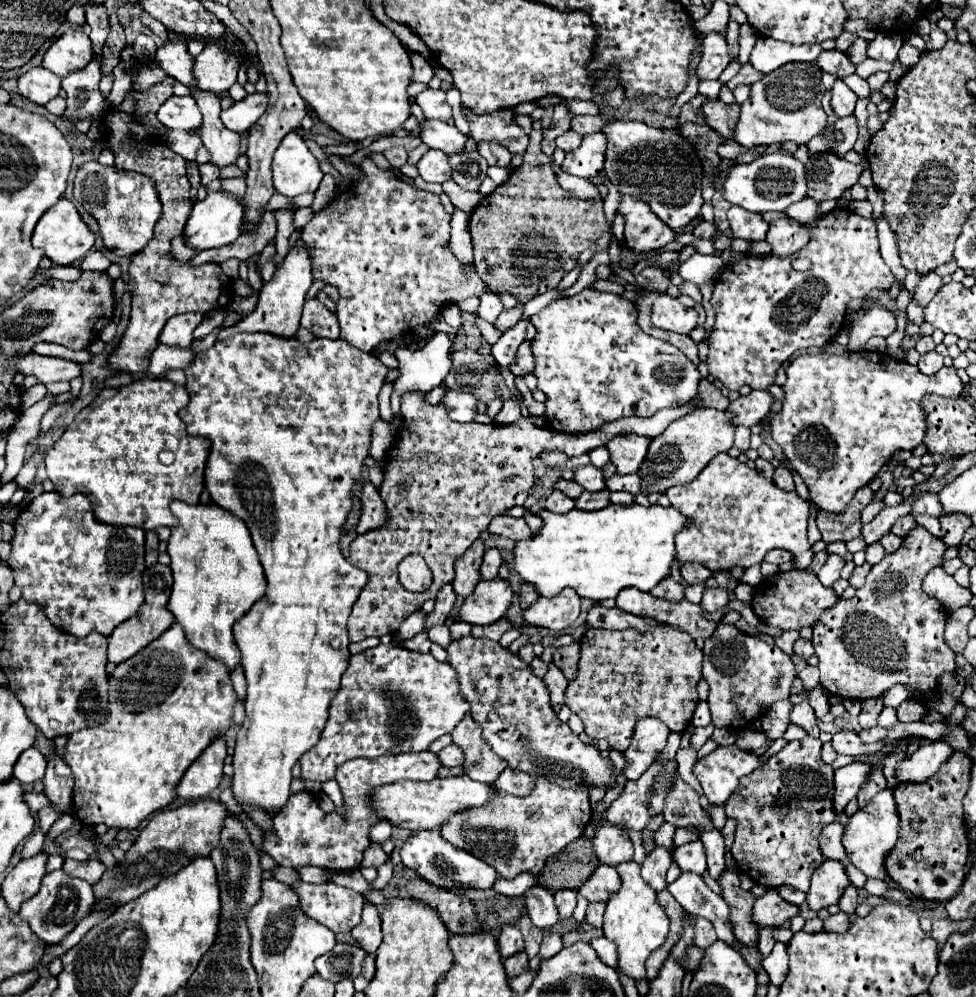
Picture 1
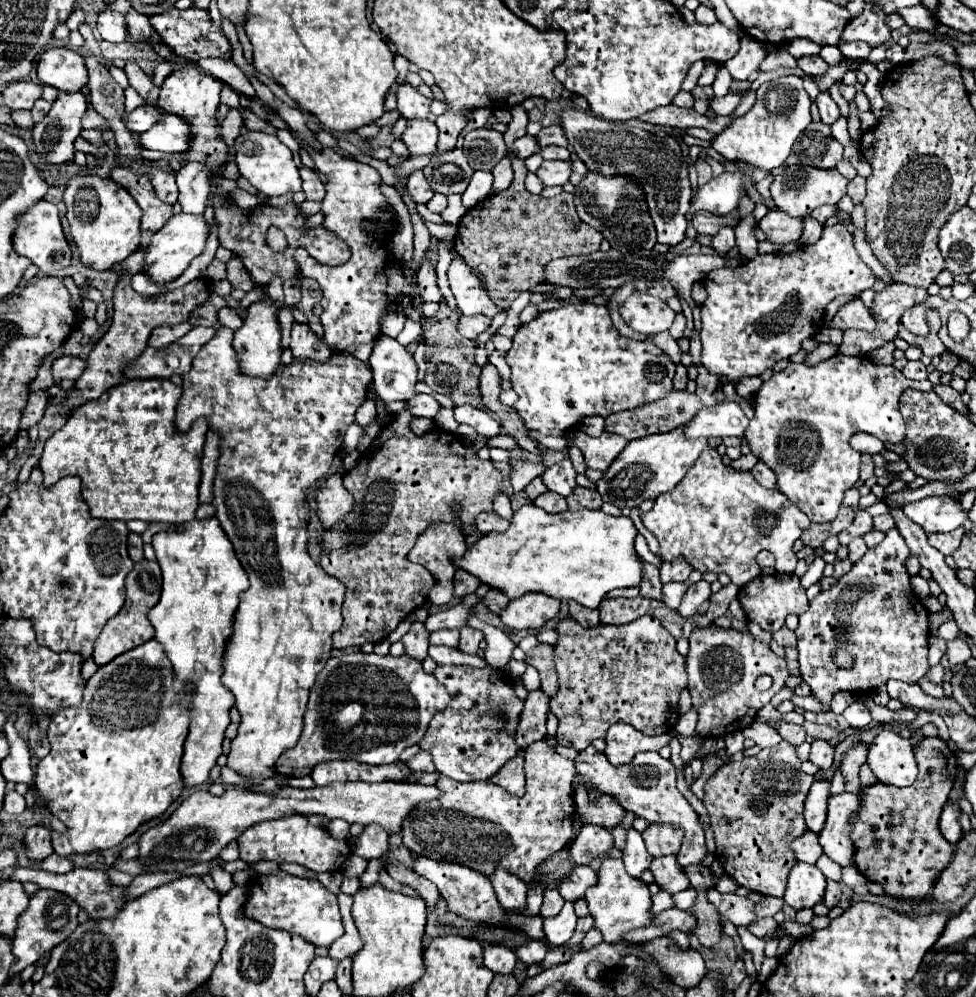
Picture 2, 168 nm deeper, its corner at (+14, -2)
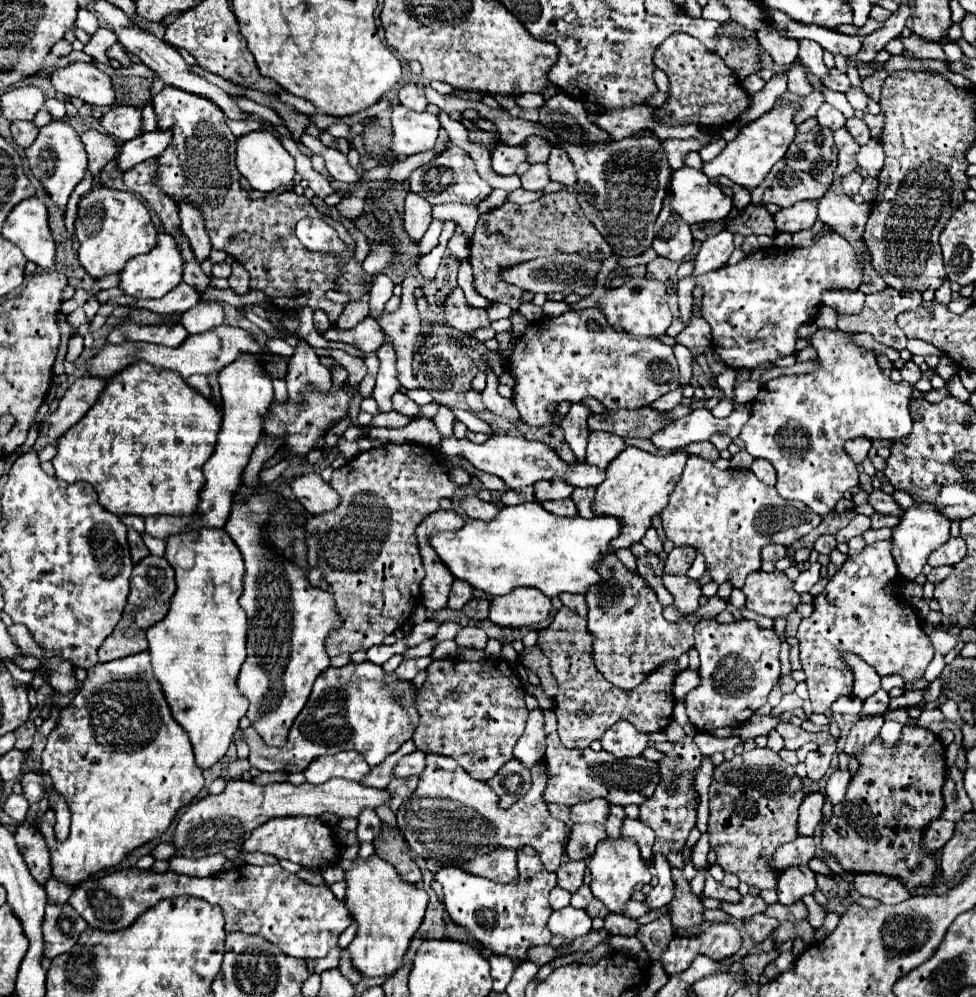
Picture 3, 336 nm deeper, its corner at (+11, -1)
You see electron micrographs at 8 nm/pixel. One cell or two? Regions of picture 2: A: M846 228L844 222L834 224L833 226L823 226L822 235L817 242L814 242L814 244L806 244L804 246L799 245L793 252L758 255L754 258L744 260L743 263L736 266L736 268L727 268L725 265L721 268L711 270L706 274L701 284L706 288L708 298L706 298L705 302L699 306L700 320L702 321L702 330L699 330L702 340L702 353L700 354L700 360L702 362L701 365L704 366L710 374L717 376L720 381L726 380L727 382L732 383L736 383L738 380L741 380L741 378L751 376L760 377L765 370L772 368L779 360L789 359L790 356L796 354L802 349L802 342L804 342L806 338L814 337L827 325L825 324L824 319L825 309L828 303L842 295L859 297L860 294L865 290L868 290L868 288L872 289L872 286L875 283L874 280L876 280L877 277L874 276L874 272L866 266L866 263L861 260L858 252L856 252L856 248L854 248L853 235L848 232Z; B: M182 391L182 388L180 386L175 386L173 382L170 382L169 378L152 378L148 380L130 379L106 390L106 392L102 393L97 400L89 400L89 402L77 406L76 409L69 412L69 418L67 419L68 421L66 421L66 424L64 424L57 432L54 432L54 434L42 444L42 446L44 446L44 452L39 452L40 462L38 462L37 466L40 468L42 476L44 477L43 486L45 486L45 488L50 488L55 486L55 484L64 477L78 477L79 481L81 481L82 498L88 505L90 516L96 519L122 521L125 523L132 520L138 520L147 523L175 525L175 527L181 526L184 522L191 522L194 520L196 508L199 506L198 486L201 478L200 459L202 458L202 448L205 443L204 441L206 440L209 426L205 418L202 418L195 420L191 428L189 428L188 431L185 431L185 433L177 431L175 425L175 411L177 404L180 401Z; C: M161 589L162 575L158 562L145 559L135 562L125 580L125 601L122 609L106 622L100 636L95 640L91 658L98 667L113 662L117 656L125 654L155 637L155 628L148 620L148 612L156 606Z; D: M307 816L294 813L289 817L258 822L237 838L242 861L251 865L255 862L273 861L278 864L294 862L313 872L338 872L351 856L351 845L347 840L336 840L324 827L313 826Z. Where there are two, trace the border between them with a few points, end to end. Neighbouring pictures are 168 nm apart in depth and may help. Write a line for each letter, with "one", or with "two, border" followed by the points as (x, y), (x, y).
A: one
B: one
C: one
D: one

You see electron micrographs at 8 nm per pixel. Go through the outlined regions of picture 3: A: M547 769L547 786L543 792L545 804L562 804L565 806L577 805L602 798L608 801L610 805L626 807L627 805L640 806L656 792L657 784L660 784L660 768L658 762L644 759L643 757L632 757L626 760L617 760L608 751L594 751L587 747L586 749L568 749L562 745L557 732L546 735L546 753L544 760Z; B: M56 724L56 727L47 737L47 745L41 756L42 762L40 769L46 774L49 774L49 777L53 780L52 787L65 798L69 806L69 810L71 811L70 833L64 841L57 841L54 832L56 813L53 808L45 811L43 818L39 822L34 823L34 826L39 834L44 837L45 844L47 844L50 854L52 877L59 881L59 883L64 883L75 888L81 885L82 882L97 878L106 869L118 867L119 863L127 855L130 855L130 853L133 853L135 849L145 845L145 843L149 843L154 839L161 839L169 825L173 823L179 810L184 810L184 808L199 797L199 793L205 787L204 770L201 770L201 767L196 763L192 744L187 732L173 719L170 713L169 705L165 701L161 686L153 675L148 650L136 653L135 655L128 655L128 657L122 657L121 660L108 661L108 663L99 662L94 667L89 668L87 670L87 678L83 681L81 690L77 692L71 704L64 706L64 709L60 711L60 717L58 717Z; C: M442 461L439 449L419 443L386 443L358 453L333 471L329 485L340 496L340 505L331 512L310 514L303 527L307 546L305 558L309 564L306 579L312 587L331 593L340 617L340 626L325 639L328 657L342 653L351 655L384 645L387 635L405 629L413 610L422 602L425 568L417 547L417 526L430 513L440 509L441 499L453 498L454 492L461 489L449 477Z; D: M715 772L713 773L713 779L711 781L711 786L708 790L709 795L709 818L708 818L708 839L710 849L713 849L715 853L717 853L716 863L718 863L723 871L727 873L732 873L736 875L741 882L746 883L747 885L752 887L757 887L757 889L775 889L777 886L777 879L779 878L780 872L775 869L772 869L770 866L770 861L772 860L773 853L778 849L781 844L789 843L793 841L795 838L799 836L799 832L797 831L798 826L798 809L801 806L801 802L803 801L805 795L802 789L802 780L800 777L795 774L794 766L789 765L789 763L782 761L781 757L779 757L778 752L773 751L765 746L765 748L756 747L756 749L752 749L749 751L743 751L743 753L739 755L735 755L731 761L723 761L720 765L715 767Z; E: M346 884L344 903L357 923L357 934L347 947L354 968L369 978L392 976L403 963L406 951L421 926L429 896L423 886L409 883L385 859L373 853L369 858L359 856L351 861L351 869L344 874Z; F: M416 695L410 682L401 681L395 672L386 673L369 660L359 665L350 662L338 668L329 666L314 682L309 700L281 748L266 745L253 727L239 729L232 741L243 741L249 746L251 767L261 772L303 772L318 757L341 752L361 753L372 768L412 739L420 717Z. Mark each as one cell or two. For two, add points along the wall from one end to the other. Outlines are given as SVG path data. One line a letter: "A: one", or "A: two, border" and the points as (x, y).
A: one
B: one
C: one
D: one
E: one
F: one

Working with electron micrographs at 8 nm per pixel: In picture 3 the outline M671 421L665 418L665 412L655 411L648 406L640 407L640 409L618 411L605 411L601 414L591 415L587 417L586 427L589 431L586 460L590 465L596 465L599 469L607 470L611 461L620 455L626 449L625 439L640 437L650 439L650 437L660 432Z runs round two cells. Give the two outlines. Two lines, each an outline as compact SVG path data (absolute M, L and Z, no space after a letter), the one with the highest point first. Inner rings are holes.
M648 406L640 409L605 411L587 417L586 427L589 431L603 431L622 437L623 440L634 437L650 439L671 421L665 418L665 412L655 411Z
M592 431L589 433L586 460L590 465L607 470L611 461L626 449L625 440L613 433Z

